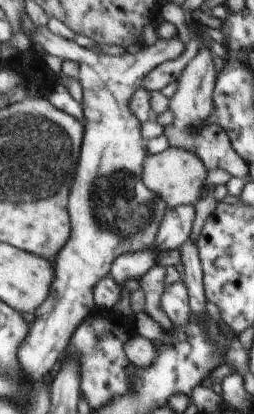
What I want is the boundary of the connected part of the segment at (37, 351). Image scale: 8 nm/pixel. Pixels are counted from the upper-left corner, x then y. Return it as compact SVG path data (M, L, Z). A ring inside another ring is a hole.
M27 16L21 20L19 31L31 41L31 49L59 56L62 61L78 63L76 80L82 88L80 105L84 116L79 166L67 200L71 234L57 254L53 288L50 288L48 298L33 312L35 319L29 323L30 332L17 352L24 380L33 384L55 366L76 328L95 310L93 290L97 283L109 276L112 263L125 253L149 248L156 238L168 207L157 193L143 183L146 142L139 133L141 122L130 109L130 100L143 86L144 76L158 64L173 60L184 51L184 45L178 38L158 38L153 46L143 45L133 54L103 54L80 47L74 41L49 32L46 27L33 29Z

